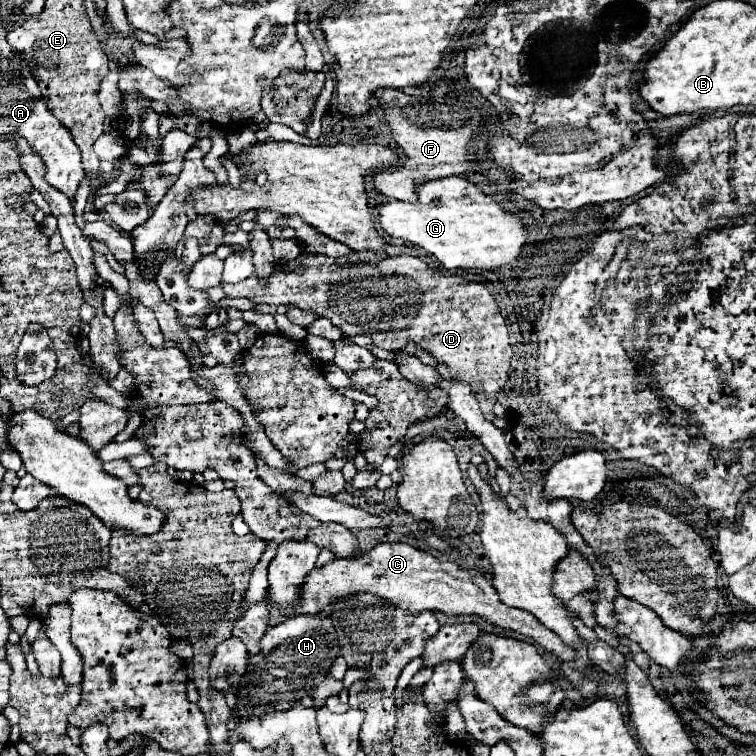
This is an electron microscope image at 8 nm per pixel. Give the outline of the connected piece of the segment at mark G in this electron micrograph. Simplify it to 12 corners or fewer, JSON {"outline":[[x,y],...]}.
{"outline":[[464,177],[384,201],[380,227],[444,269],[518,259],[528,229]]}

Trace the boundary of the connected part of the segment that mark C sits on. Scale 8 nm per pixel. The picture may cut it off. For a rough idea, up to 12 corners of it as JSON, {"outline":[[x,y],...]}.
{"outline":[[408,543],[316,567],[296,613],[354,593],[410,613],[476,615],[532,637],[558,661],[572,647],[506,607],[484,573]]}

